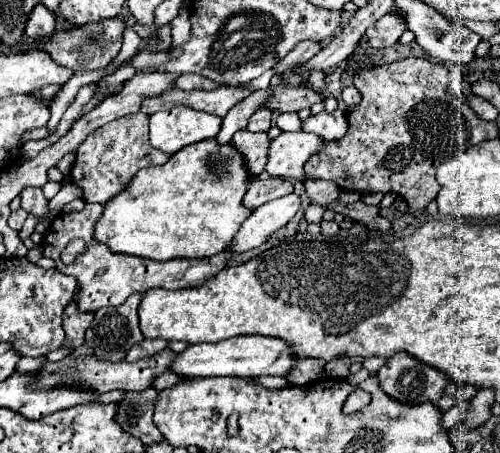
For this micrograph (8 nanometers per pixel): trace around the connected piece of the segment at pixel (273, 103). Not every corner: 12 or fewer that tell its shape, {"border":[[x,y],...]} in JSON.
{"border":[[279,75],[271,79],[269,109],[299,111],[325,101],[307,87],[287,87]]}

